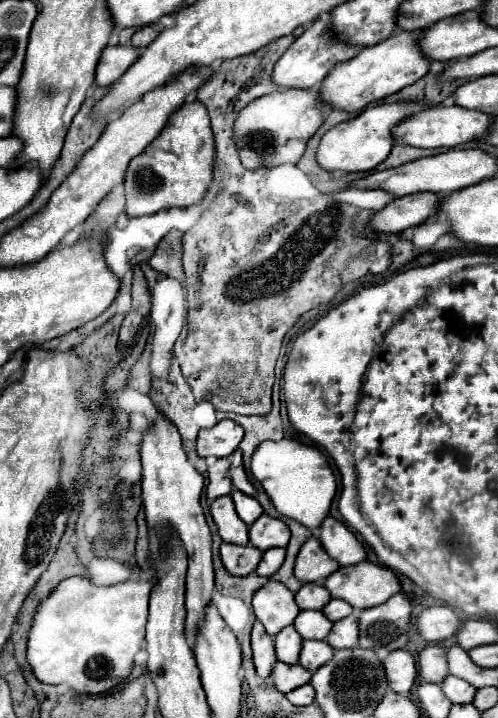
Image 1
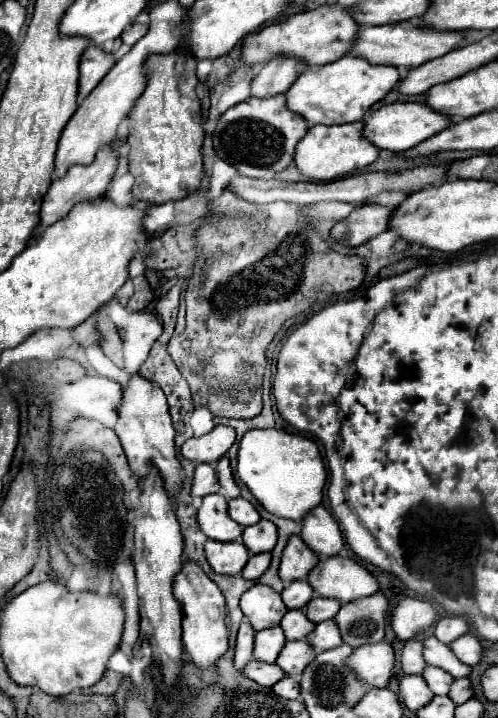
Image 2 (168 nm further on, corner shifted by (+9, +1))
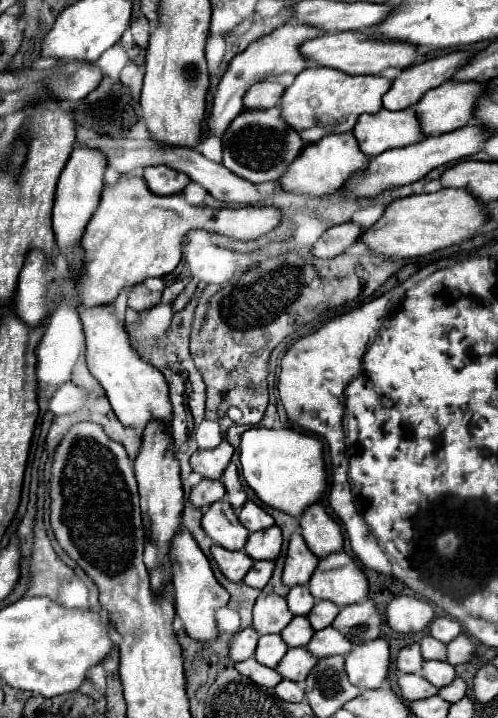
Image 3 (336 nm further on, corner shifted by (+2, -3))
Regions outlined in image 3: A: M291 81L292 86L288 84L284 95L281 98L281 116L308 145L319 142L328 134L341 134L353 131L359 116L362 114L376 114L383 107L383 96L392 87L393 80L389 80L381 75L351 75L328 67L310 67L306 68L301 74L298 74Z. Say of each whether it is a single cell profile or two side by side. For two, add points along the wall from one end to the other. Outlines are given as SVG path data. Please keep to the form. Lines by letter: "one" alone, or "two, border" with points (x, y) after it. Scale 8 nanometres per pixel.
A: one

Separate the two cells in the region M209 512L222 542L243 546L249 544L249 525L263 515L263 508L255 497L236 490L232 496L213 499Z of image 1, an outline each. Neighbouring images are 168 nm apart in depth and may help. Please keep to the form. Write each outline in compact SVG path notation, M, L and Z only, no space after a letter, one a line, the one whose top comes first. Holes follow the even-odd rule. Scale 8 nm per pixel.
M240 490L234 491L231 497L236 512L238 512L238 517L243 519L247 525L252 525L256 519L263 515L262 505L260 505L255 497L245 495L245 493L242 493Z
M230 495L213 499L209 505L209 512L222 542L241 546L249 544L249 525L238 517Z

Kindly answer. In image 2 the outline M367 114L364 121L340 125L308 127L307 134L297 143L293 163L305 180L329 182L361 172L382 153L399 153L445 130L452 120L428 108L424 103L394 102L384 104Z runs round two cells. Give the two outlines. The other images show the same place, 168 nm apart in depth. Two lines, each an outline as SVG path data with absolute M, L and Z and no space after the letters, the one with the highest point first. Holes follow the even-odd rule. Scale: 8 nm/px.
M394 102L380 107L367 114L362 133L365 140L380 149L382 153L394 154L409 150L420 142L427 141L427 138L437 132L445 130L452 123L448 116L435 112L424 103Z
M364 121L340 125L316 125L308 127L307 134L297 143L293 163L305 180L329 182L361 172L378 159L380 149L363 137Z

